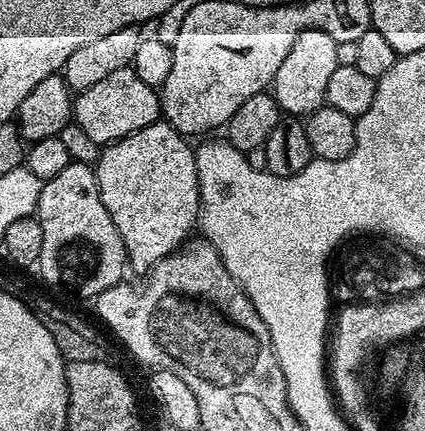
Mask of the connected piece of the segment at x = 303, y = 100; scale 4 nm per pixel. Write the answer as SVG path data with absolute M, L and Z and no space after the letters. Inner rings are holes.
M310 27L300 35L299 40L289 49L289 57L281 61L281 69L277 69L273 84L273 94L279 103L280 112L291 117L312 115L318 107L326 104L326 90L329 77L339 67L337 61L337 43L329 33Z

